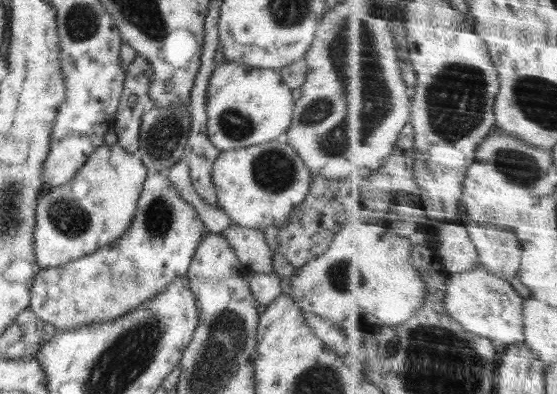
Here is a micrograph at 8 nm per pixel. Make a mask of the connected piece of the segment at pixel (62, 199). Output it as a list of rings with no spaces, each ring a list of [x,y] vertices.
[[[101,145],[71,182],[42,192],[36,208],[34,254],[41,269],[53,268],[95,253],[125,234],[135,218],[141,191],[149,176],[145,163],[119,145]]]

